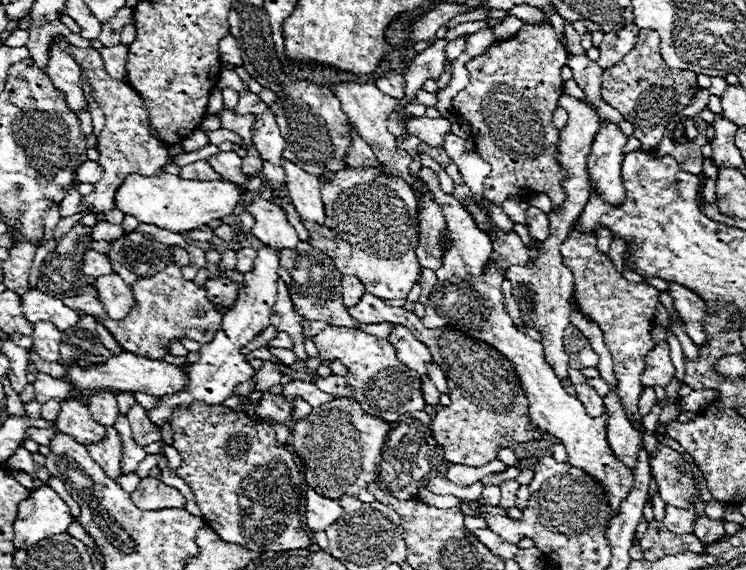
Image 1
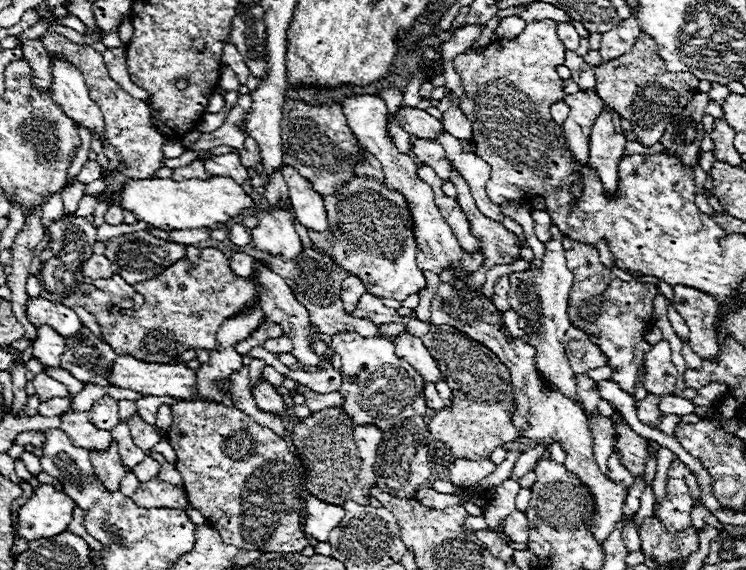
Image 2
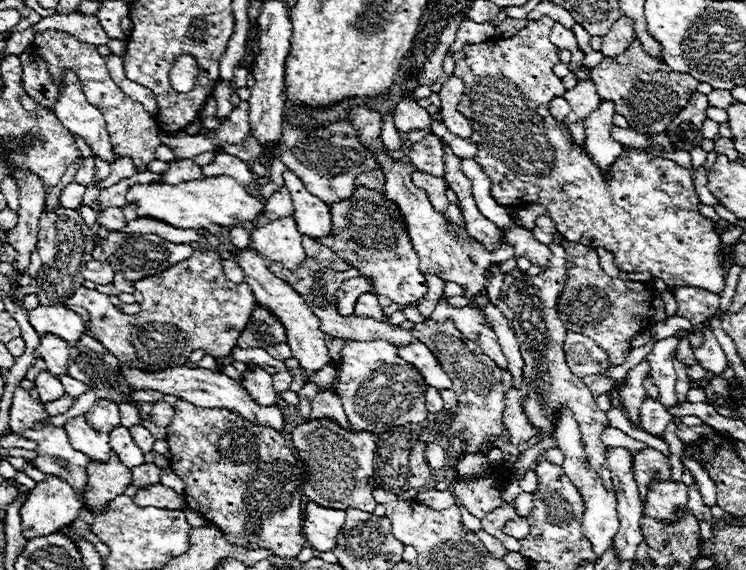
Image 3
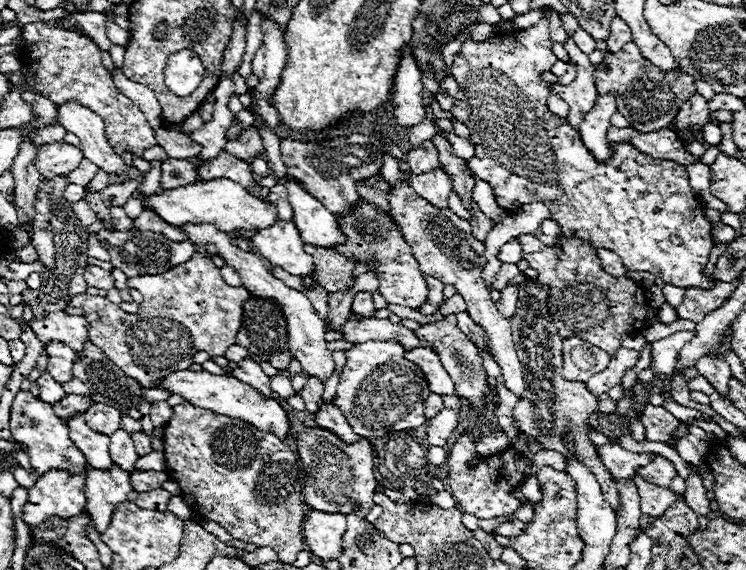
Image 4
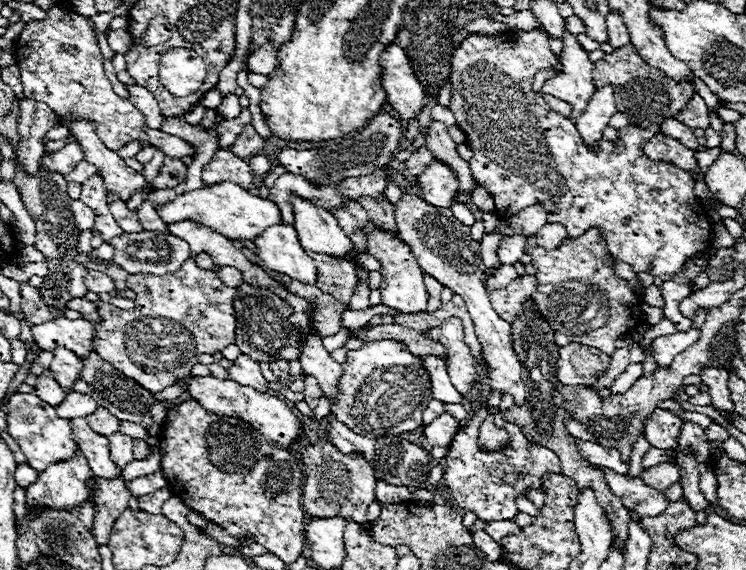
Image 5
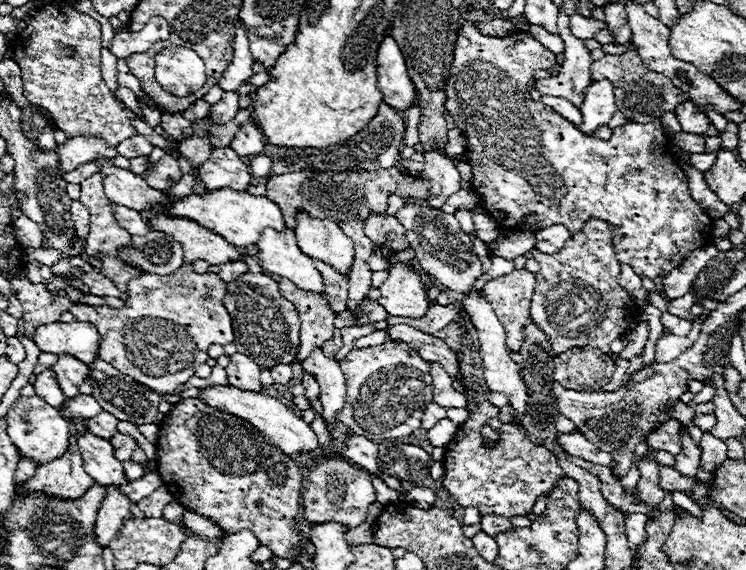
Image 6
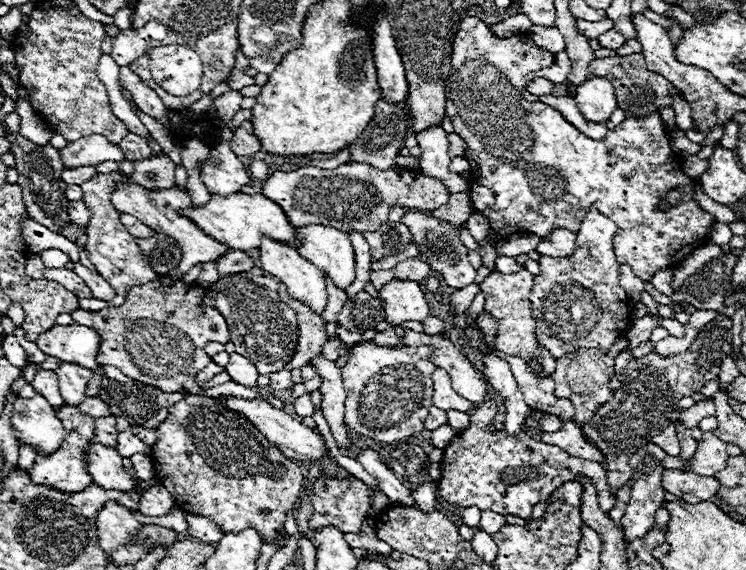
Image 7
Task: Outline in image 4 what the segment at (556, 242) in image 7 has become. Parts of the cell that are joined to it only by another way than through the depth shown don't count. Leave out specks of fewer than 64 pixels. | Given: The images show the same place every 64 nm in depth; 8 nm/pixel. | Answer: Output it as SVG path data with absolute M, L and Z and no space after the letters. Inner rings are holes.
M544 220L544 222L540 224L540 228L536 230L536 236L538 236L538 240L540 240L542 244L554 246L556 240L562 236L562 230L560 230L560 226L558 226L554 220Z

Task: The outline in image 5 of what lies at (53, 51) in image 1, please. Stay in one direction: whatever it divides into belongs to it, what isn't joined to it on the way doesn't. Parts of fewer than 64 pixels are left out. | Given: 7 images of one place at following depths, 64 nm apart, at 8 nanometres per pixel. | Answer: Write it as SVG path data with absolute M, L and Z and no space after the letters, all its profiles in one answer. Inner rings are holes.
M88 120L74 122L70 126L70 132L80 140L86 152L86 160L98 168L98 174L104 178L104 188L108 192L118 194L118 198L126 202L138 188L148 188L146 178L140 172L128 168L116 152L108 150L102 140L98 140L94 124Z

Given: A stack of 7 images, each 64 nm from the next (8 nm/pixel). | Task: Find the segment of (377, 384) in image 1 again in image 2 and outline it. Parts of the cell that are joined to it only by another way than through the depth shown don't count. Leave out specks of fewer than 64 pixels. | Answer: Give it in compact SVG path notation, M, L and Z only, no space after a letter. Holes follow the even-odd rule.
M342 332L332 336L330 348L340 354L343 383L339 392L344 400L344 410L356 426L374 424L380 430L388 430L400 420L426 414L424 380L408 362L394 354L394 344L390 340Z

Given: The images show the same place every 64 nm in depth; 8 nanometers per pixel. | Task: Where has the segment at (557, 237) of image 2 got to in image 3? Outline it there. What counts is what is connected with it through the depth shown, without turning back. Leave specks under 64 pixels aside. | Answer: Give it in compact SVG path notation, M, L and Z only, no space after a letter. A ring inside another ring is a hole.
M558 234L554 240L556 242L552 242L548 246L552 252L548 270L538 276L522 274L520 278L514 280L514 284L510 286L510 290L506 294L506 302L514 310L512 330L520 344L520 354L524 358L524 378L528 384L528 394L522 402L522 410L528 416L530 424L534 428L538 428L538 440L540 440L536 446L532 446L520 454L518 462L514 464L514 480L520 480L530 468L534 468L534 462L538 460L538 456L542 452L546 452L546 448L558 448L558 444L552 438L552 426L554 426L554 420L556 420L554 416L558 414L558 408L566 406L574 412L574 418L580 424L582 444L586 450L588 464L598 472L606 490L614 490L612 480L610 480L610 470L606 466L606 446L600 442L600 434L608 428L608 418L596 406L596 400L590 394L590 390L584 386L584 382L578 380L576 376L572 376L572 372L566 366L566 358L564 358L564 350L562 350L566 328L564 328L562 320L558 318L556 300L558 300L558 294L564 288L564 280L566 280L566 268L564 268L566 252L564 252L562 244L558 242L560 240Z

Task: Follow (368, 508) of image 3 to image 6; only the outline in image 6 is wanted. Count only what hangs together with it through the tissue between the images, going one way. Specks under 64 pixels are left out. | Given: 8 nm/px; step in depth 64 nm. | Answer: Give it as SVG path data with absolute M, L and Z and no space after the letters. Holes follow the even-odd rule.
M326 458L320 464L310 466L308 482L304 484L302 492L302 506L304 506L304 518L312 524L324 524L324 522L338 522L346 526L348 530L360 526L366 522L368 506L376 500L370 474L364 468L352 468L346 462L340 462L336 458Z

